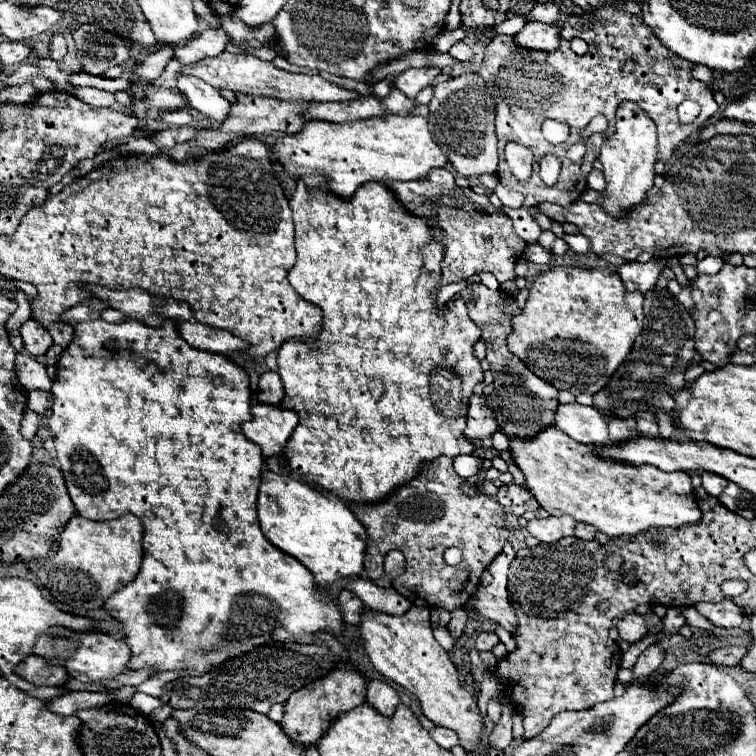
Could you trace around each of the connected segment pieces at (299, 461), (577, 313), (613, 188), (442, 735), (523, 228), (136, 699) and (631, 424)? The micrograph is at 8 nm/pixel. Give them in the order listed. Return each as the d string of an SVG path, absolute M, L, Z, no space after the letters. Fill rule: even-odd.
M297 182L295 192L291 196L291 210L293 210L293 222L295 222L295 250L297 250L297 262L293 270L289 272L291 286L305 298L315 302L319 308L323 308L323 328L319 332L319 338L305 342L301 340L289 340L278 351L278 373L285 386L285 396L281 406L295 410L299 414L299 426L291 434L285 456L291 468L291 476L301 476L307 482L313 482L333 494L337 494L343 500L349 502L375 502L391 494L397 486L409 482L415 474L421 462L433 460L441 454L455 458L459 454L471 454L475 446L463 436L463 426L467 420L467 404L473 394L473 388L483 380L483 370L479 360L475 358L475 344L481 340L479 326L469 318L467 304L463 298L449 300L441 306L437 306L437 294L443 288L441 284L441 262L445 254L445 232L427 222L427 218L419 218L411 214L409 210L403 210L403 204L395 196L395 192L385 182L365 182L351 198L341 198L333 194L327 188L307 188L305 182ZM451 304L455 306L455 316L449 316Z
M559 266L543 272L533 280L523 314L511 320L513 332L507 338L509 350L519 356L531 372L535 372L545 382L553 384L557 390L569 390L571 394L597 394L619 364L627 358L633 348L635 338L643 330L643 294L627 292L619 274L611 268L575 268Z
M621 102L617 108L615 134L607 138L601 146L599 160L603 164L603 174L607 188L603 192L585 190L581 194L583 202L601 202L611 214L623 214L631 206L645 200L645 192L653 186L655 162L657 162L657 128L655 122L633 102Z
M435 728L435 730L431 730L431 736L433 736L433 740L439 744L439 746L443 746L443 748L453 748L455 744L459 744L459 736L457 736L457 732L453 732L453 730L449 730L449 728Z
M503 206L503 212L505 212L507 216L511 216L514 230L520 238L523 238L527 244L537 242L538 237L542 233L542 229L529 214L527 207L522 206L518 209L513 209Z
M133 696L133 708L139 710L143 716L149 716L149 712L153 712L155 708L161 706L159 698L151 698L151 696Z
M607 414L609 424L609 440L611 442L623 442L623 438L635 436L635 420L633 418L619 418L615 414Z

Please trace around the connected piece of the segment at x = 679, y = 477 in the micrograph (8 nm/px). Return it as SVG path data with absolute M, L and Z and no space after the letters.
M555 426L543 430L527 442L511 440L511 454L515 464L525 474L527 488L535 494L541 508L545 508L551 516L569 514L577 522L595 526L609 538L637 536L647 532L649 528L681 528L687 524L701 522L703 512L699 508L697 498L693 496L691 476L687 472L663 472L653 466L627 466L619 462L605 462L599 458L599 450L599 446L575 442Z

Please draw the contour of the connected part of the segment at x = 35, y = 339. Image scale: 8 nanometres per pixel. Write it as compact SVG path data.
M33 318L21 326L21 338L23 338L25 350L33 356L43 356L53 342L51 334Z

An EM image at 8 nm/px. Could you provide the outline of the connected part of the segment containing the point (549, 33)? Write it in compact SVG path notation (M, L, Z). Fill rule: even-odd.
M527 22L525 28L513 34L517 48L525 50L555 50L559 46L559 26L543 22Z

